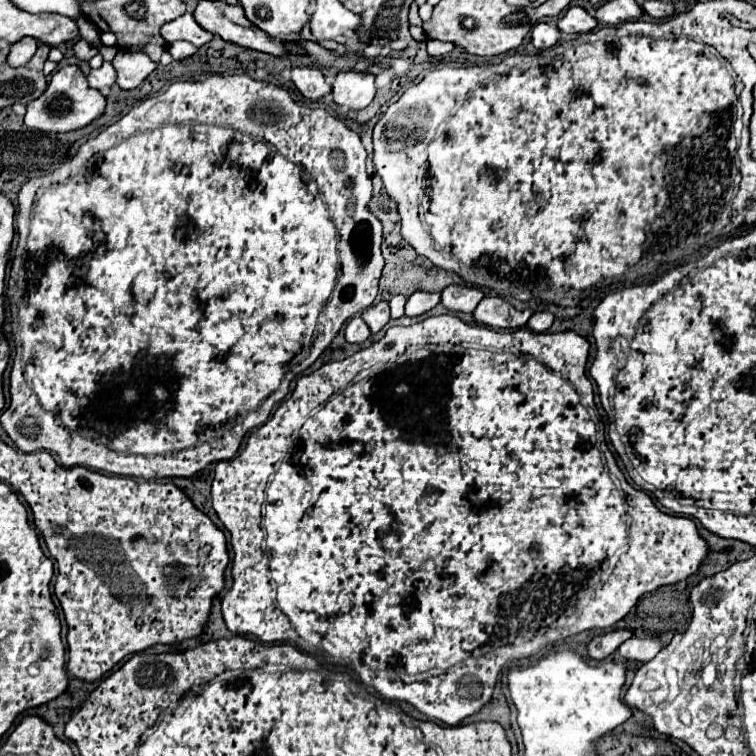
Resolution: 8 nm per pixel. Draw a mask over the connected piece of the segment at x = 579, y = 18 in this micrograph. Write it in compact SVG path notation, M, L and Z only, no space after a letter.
M571 7L557 23L557 27L563 33L587 33L593 31L597 25L599 21L593 15L589 15L583 7Z

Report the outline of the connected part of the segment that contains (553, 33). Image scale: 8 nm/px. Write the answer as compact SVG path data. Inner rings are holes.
M537 23L531 31L531 41L537 49L549 49L553 47L561 37L561 31L551 23Z

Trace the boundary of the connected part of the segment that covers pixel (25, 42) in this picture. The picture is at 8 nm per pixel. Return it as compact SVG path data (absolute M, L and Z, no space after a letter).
M27 37L27 39L19 39L19 43L11 45L11 51L7 55L7 63L11 67L21 67L25 65L37 51L37 41Z

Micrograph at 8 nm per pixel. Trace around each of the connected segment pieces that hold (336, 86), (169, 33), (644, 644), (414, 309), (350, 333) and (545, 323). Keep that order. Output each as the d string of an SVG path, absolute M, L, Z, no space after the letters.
M341 71L333 83L333 101L359 111L375 99L375 75L369 71Z
M185 13L179 19L165 23L161 27L161 35L163 35L163 39L167 39L167 43L183 39L183 41L193 43L195 47L201 47L213 39L213 35L209 31L203 31L203 27L199 27L199 23L195 21L195 17L191 13Z
M631 637L631 639L627 639L625 643L621 643L615 653L619 653L621 659L645 663L645 661L653 659L653 655L655 655L661 647L663 647L663 643L657 643L657 641L653 641L653 639Z
M415 291L409 299L407 299L407 307L405 307L405 315L415 317L421 313L431 311L437 303L441 301L439 293L425 293L425 291Z
M359 315L353 317L353 319L349 321L349 325L345 327L345 339L347 339L349 343L363 343L369 335L371 335L371 331L369 331L367 323L365 323Z
M537 311L537 313L533 313L531 319L527 321L527 327L529 327L531 331L543 333L543 331L547 331L547 329L551 327L551 323L553 323L553 315L551 315L549 311Z

